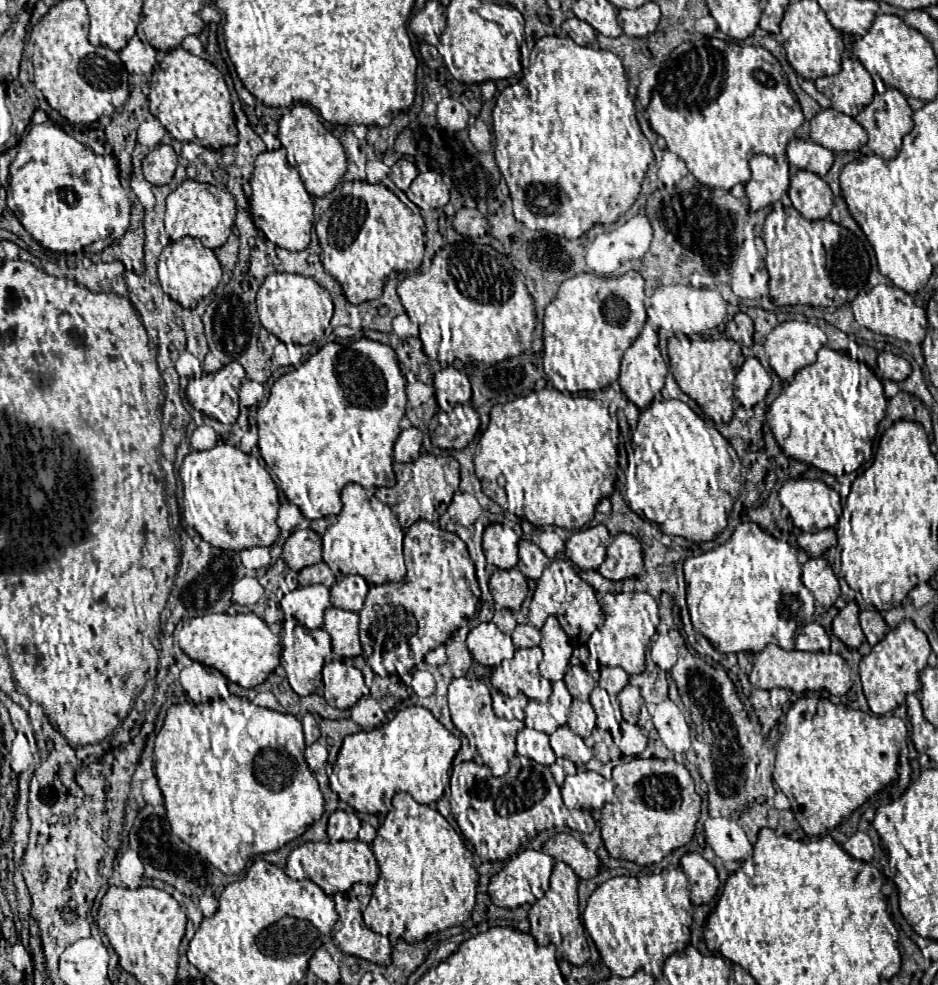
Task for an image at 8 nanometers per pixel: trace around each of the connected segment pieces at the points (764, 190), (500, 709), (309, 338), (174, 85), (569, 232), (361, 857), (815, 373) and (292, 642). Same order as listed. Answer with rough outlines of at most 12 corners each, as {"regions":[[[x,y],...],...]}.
{"regions":[[[754,155],[746,195],[752,213],[788,191],[786,157]],[[516,647],[491,668],[498,717],[516,719],[514,699],[548,701],[552,684],[538,671],[542,649]],[[270,273],[258,317],[282,343],[324,335],[332,299],[314,279]],[[178,47],[150,79],[150,113],[180,143],[238,143],[230,91]],[[542,37],[500,93],[514,217],[578,239],[638,199],[622,61]],[[362,841],[304,843],[285,873],[326,895],[374,885],[380,869]],[[822,347],[766,413],[830,475],[872,457],[886,411],[864,363]],[[296,621],[280,633],[280,661],[302,697],[322,687],[332,651],[324,629]]]}

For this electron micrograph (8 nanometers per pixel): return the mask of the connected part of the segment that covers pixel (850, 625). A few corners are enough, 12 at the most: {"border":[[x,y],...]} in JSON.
{"border":[[846,603],[834,617],[832,631],[848,647],[858,649],[864,633],[858,605]]}

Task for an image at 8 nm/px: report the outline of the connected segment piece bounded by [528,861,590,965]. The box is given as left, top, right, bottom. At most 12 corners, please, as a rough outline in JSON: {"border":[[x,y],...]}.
{"border":[[558,861],[532,905],[536,943],[557,959],[590,959],[578,909],[578,875]]}

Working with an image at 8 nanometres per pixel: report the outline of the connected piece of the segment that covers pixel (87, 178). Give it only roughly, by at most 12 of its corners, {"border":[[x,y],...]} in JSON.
{"border":[[32,125],[8,207],[42,247],[102,251],[130,201],[100,142]]}

